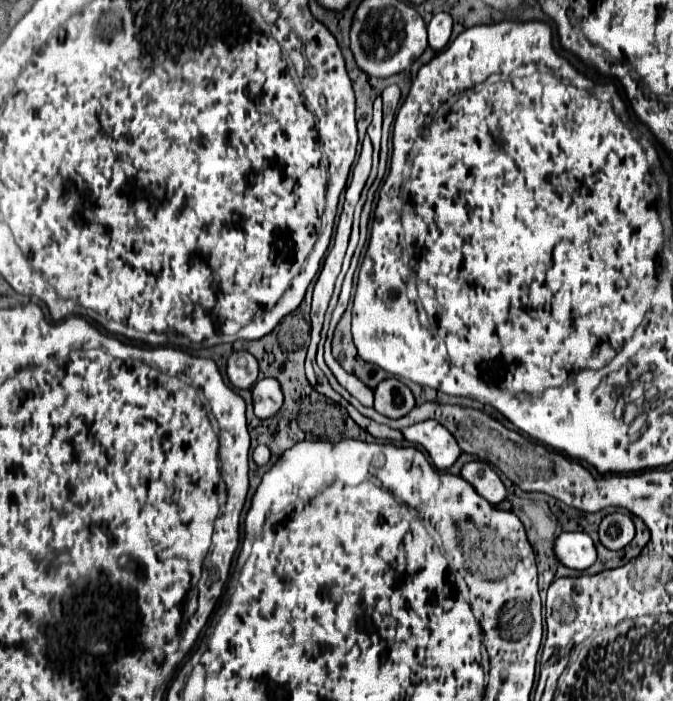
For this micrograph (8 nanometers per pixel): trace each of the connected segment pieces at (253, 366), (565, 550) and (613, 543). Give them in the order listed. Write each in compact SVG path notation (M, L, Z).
M235 351L227 363L227 375L233 387L237 389L251 389L259 375L257 359L247 351Z
M561 533L555 539L555 555L565 567L587 569L597 559L597 549L587 533Z
M611 513L599 525L599 539L607 549L623 549L635 537L635 525L625 513Z

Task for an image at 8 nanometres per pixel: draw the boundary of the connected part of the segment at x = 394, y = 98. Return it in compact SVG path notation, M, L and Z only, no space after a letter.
M391 85L387 87L383 93L383 129L389 131L393 119L395 119L395 111L397 111L397 101L399 101L399 87Z

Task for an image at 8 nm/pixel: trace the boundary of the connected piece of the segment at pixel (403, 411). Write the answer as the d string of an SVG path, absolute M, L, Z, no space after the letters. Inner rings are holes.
M389 377L377 385L375 389L377 413L391 417L391 419L399 419L399 417L405 417L413 407L415 407L415 399L413 399L411 389L399 379Z

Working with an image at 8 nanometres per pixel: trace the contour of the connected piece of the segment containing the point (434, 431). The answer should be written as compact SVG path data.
M429 419L413 427L405 427L401 429L401 433L405 435L407 441L423 445L437 469L443 469L443 471L449 469L461 455L457 441L439 421Z

